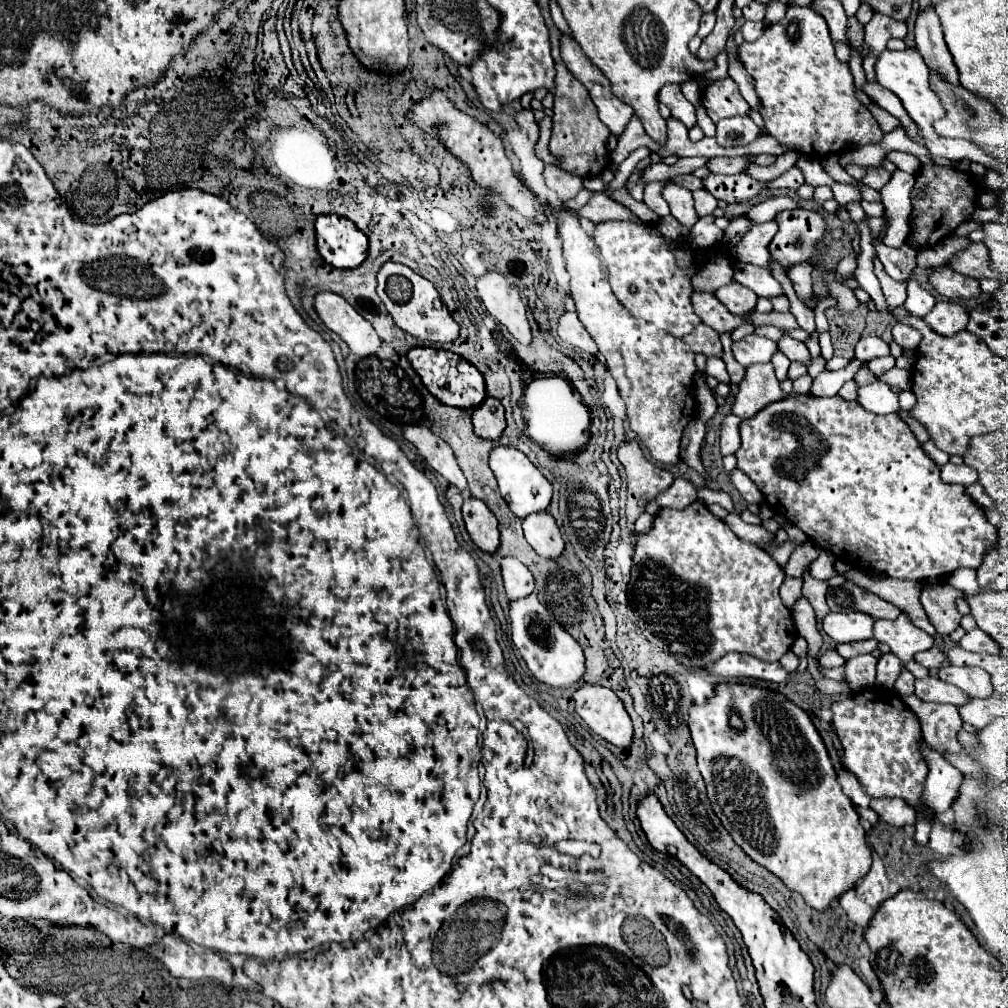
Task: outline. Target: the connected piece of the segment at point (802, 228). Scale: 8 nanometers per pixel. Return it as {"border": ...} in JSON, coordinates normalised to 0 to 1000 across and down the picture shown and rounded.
{"border":[[[777,208],[769,214],[773,230],[763,242],[765,256],[777,264],[781,270],[783,264],[803,260],[809,262],[811,244],[816,240],[820,222],[813,210],[807,208]]]}

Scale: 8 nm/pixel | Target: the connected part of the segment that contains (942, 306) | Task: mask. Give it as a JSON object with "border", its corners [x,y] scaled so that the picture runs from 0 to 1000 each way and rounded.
{"border":[[[930,300],[928,306],[918,313],[922,325],[934,333],[945,333],[959,323],[959,310],[945,300]]]}

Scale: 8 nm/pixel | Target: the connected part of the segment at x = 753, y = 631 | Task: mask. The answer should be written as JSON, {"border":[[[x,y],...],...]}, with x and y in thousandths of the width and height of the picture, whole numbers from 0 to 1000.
{"border":[[[697,498],[680,506],[656,504],[646,528],[632,534],[622,587],[634,623],[644,637],[660,639],[672,657],[701,663],[723,647],[773,657],[787,641],[791,625],[773,593],[779,567],[753,542],[733,536]]]}

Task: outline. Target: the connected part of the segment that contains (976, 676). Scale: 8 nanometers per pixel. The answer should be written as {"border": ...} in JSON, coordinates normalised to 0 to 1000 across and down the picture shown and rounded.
{"border":[[[938,661],[932,663],[932,673],[949,681],[961,692],[981,692],[985,688],[985,679],[981,669],[975,663],[951,663],[951,661]]]}

